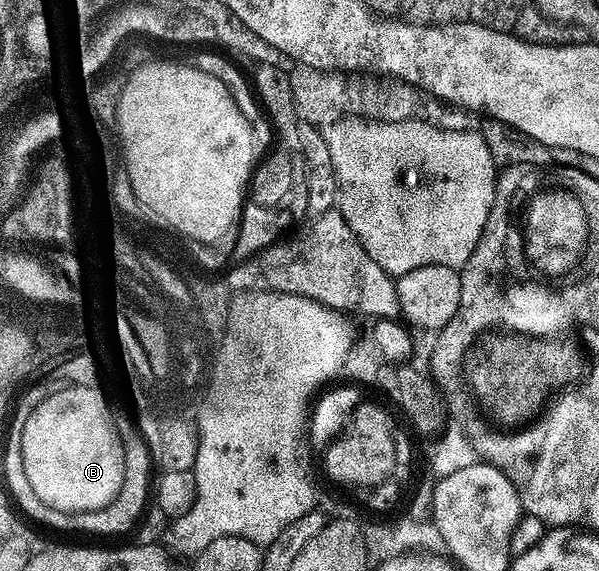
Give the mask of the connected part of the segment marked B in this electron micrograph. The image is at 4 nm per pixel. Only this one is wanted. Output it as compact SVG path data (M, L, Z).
M78 385L67 388L38 402L32 414L22 421L22 467L30 487L34 487L34 495L38 495L42 503L63 513L89 513L106 508L118 495L124 478L124 445L115 429L106 397L97 388L83 389Z

